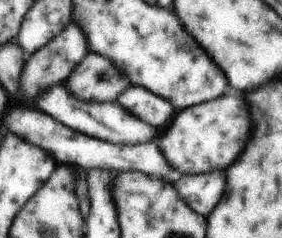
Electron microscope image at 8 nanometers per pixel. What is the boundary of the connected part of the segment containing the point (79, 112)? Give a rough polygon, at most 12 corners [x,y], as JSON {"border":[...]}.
{"border":[[56,85],[38,107],[62,125],[136,145],[156,129],[116,103],[82,103]]}

